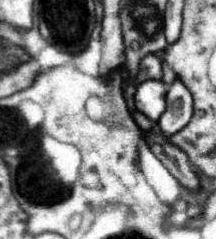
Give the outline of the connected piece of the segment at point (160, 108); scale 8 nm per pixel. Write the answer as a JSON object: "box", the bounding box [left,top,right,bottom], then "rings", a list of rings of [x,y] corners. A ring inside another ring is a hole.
{"box":[135,81,167,123],"rings":[[[145,81],[135,89],[135,107],[149,121],[157,123],[165,111],[167,85],[163,81]]]}

